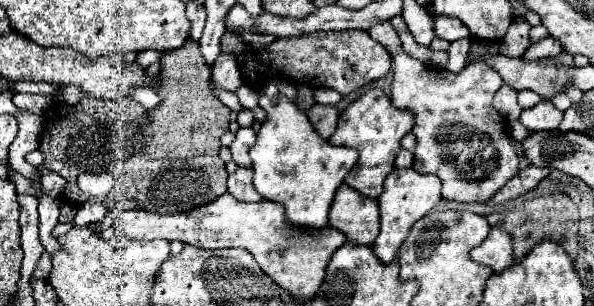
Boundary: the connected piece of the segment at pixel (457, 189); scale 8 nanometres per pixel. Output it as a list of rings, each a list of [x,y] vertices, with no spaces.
[[[390,22],[377,23],[368,33],[392,54],[392,104],[414,112],[416,118],[412,134],[418,144],[412,168],[438,176],[444,200],[466,204],[488,202],[518,174],[520,162],[514,140],[506,132],[506,120],[492,106],[492,98],[502,86],[500,74],[486,62],[468,64],[460,74],[430,68],[402,50]]]

